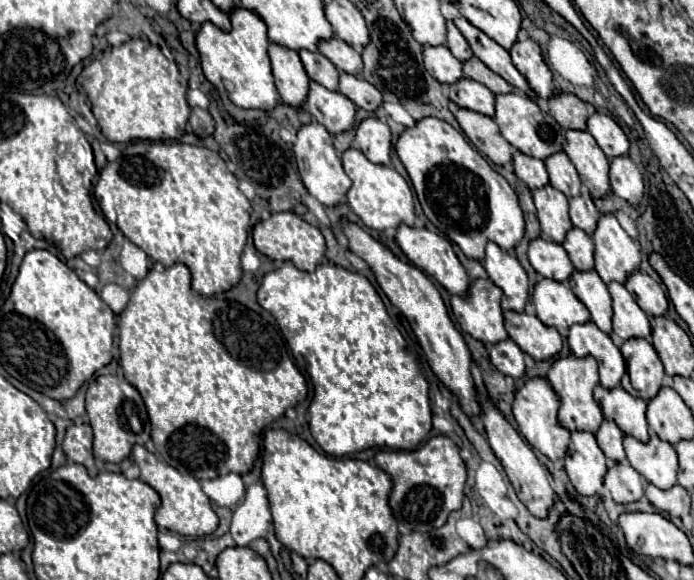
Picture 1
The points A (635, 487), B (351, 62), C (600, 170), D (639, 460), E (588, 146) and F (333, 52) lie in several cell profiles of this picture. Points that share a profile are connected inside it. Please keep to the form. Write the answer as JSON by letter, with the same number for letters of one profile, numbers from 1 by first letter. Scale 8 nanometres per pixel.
{"A":1,"B":2,"C":3,"D":4,"E":3,"F":2}

